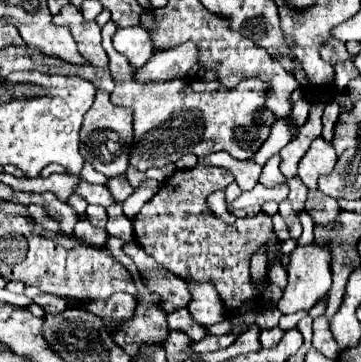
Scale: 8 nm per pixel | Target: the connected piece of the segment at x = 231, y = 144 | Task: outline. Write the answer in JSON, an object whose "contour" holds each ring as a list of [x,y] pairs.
{"contour":[[[108,22],[102,26],[104,50],[110,58],[110,72],[116,82],[112,104],[128,106],[134,110],[134,146],[130,164],[146,172],[148,168],[178,162],[186,154],[208,156],[214,152],[228,152],[234,158],[248,160],[268,140],[272,124],[262,124],[258,112],[266,108],[270,84],[260,78],[244,78],[238,86],[226,88],[224,84],[206,82],[202,78],[174,78],[168,82],[140,84],[132,80],[132,66],[128,58],[118,54],[112,46],[112,36],[118,24]]]}

